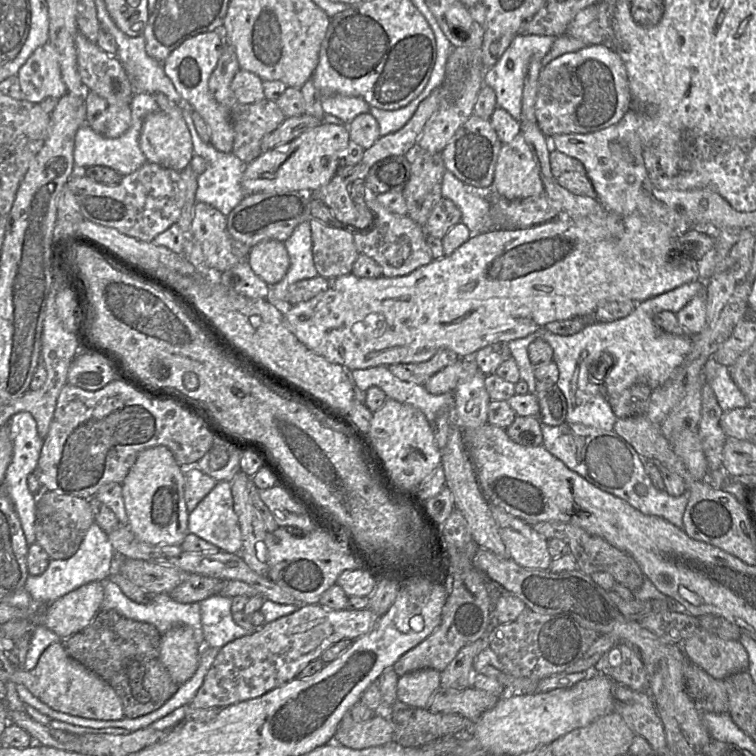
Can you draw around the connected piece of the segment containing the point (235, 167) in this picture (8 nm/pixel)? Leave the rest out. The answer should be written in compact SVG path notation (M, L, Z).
M183 107L182 116L191 135L194 155L201 156L207 162L207 168L197 178L195 202L209 204L227 216L247 195L241 186L241 178L247 163L232 152L221 152L210 142L204 142L197 133L190 111L185 107Z

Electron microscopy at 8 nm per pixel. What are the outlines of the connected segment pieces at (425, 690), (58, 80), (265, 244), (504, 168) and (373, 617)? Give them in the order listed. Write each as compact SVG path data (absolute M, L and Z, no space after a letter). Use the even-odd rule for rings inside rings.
M426 668L406 673L398 678L397 700L412 708L426 708L440 686L440 672Z
M46 43L37 48L17 73L22 99L39 104L46 98L60 99L67 93L61 77L60 55Z
M264 240L251 248L247 261L254 273L267 285L274 285L286 275L290 259L284 242Z
M521 132L511 142L503 144L499 151L494 171L492 191L494 195L508 200L520 200L544 193L537 165Z
M319 603L302 605L295 612L266 623L252 634L237 638L219 648L187 709L224 708L257 698L296 678L303 667L320 658L333 644L343 639L355 640L368 633L379 617L368 608L330 610Z

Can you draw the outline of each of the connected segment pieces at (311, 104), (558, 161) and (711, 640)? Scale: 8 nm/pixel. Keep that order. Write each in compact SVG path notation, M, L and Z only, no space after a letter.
M309 79L300 89L287 87L276 103L286 117L307 113L323 120L326 113L321 104L322 96Z
M558 150L550 151L551 172L557 182L575 195L597 198L583 164Z
M701 627L681 648L689 662L717 680L746 672L749 666L748 654L738 640L722 639Z

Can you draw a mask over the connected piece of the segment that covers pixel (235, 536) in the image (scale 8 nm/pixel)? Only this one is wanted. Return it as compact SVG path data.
M217 482L215 487L188 514L188 533L215 545L227 553L239 553L241 530L233 510L231 484Z

